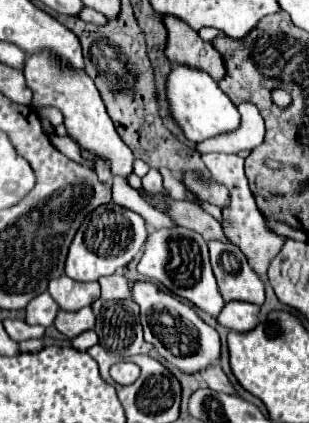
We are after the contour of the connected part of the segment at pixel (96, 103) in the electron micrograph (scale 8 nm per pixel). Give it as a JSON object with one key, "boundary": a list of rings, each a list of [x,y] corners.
{"boundary":[[[41,51],[35,55],[27,55],[23,73],[29,89],[33,91],[33,107],[41,105],[57,107],[65,117],[65,127],[69,131],[67,135],[73,137],[81,145],[81,149],[87,149],[93,155],[107,159],[111,163],[113,175],[127,177],[131,173],[135,157],[131,149],[119,139],[93,79],[83,69],[73,69],[71,65],[63,63],[63,59],[59,59],[53,51]]]}

